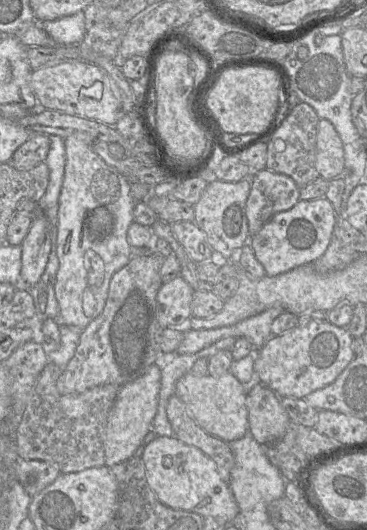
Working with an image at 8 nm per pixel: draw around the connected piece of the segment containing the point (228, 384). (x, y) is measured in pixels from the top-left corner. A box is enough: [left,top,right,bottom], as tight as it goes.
[175,371,249,443]

